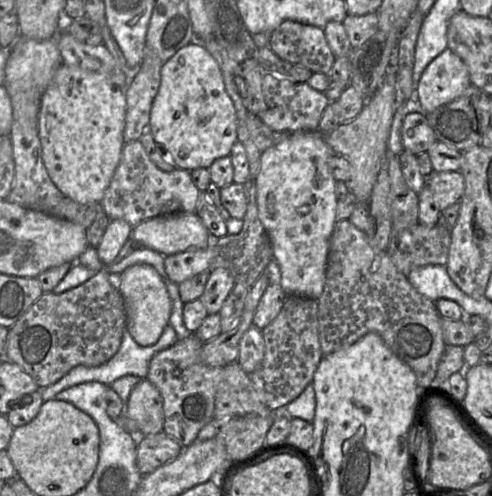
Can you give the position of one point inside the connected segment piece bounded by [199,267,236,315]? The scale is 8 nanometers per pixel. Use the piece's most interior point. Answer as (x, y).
(220, 283)

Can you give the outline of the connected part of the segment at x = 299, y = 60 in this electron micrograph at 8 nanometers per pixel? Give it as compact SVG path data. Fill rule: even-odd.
M292 20L283 21L270 33L268 46L282 60L313 73L327 73L335 61L322 28Z

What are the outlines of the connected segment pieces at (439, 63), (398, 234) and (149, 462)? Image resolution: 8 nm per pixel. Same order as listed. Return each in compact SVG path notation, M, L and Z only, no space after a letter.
M446 48L426 67L415 90L415 106L424 113L459 97L470 86L465 63Z
M420 223L403 230L394 230L392 227L386 252L397 270L405 276L413 269L426 265L446 266L451 243L450 229L438 224L425 226Z
M161 431L141 436L137 441L136 451L137 469L143 476L176 459L183 447Z

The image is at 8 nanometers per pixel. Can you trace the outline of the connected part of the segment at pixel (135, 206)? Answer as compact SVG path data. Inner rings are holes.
M135 140L125 143L120 162L100 203L111 220L124 220L134 228L159 216L195 212L199 194L190 171L180 168L171 172L160 170L150 160L141 142Z

